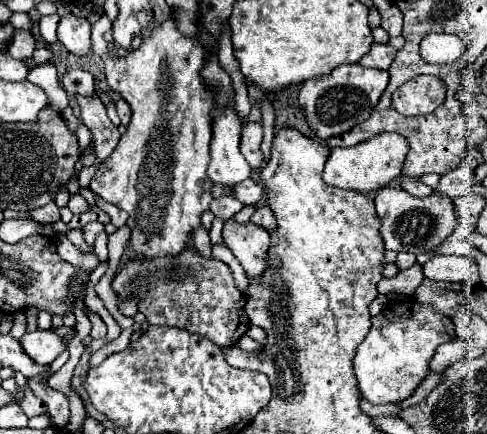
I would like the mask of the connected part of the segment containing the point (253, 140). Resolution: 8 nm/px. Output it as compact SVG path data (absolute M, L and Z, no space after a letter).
M252 121L252 123L244 125L242 139L240 139L240 151L252 169L260 167L260 163L264 161L264 155L260 151L262 137L264 137L262 135L262 121Z

